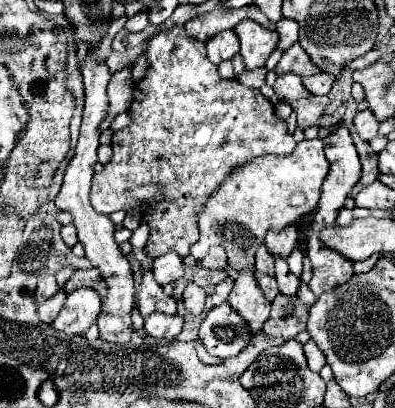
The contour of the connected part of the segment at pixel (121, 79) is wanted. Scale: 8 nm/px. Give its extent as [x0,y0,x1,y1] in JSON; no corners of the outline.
[107,67,133,117]

